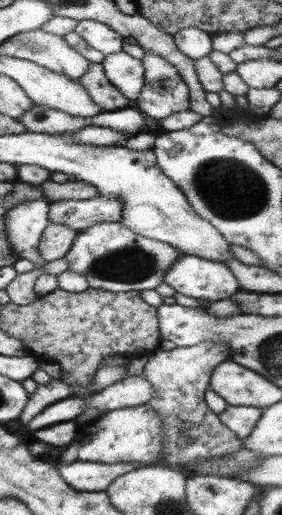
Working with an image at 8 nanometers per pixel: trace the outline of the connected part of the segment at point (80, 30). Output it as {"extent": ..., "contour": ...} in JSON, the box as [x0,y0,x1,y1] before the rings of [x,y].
{"extent":[73,20,121,56],"contour":[[[92,20],[77,21],[73,32],[78,34],[86,44],[98,50],[104,56],[121,51],[121,37],[104,24],[99,24]]]}

